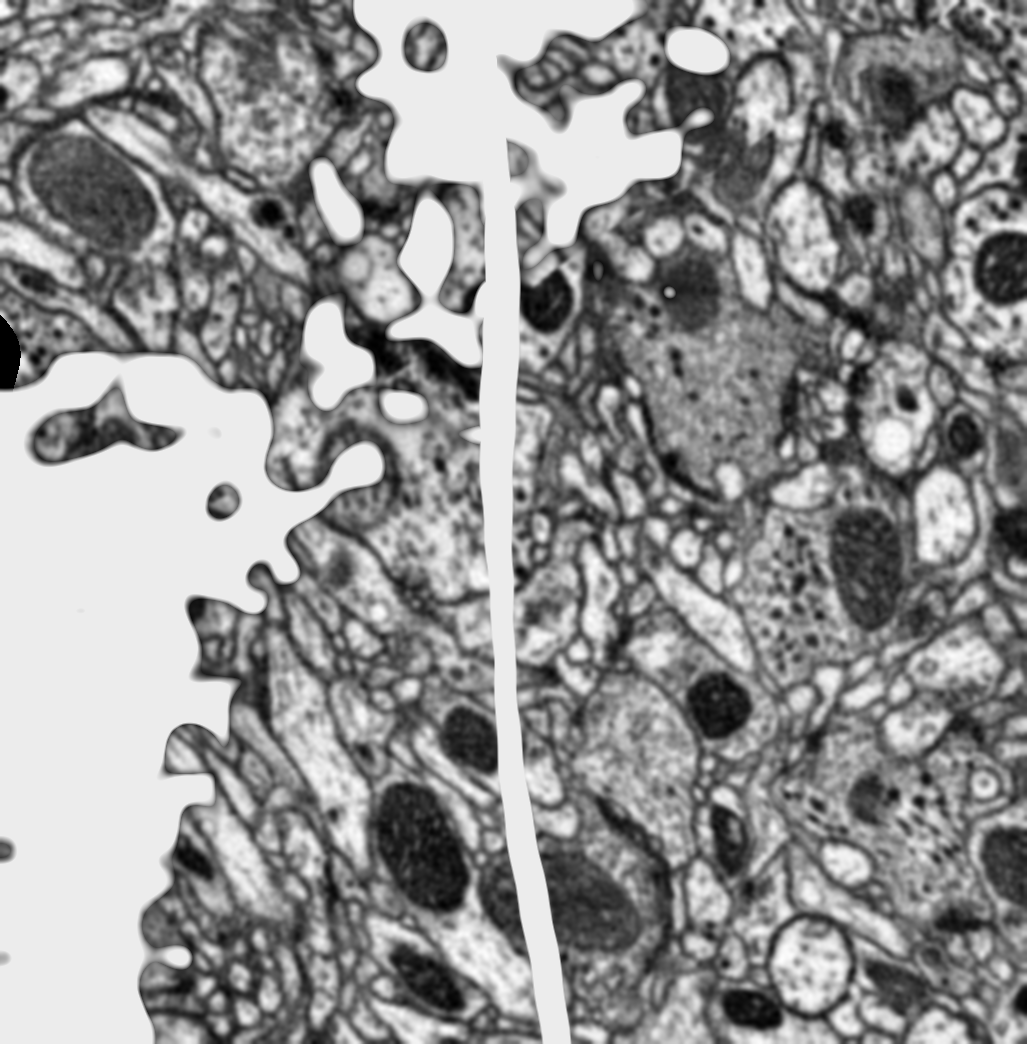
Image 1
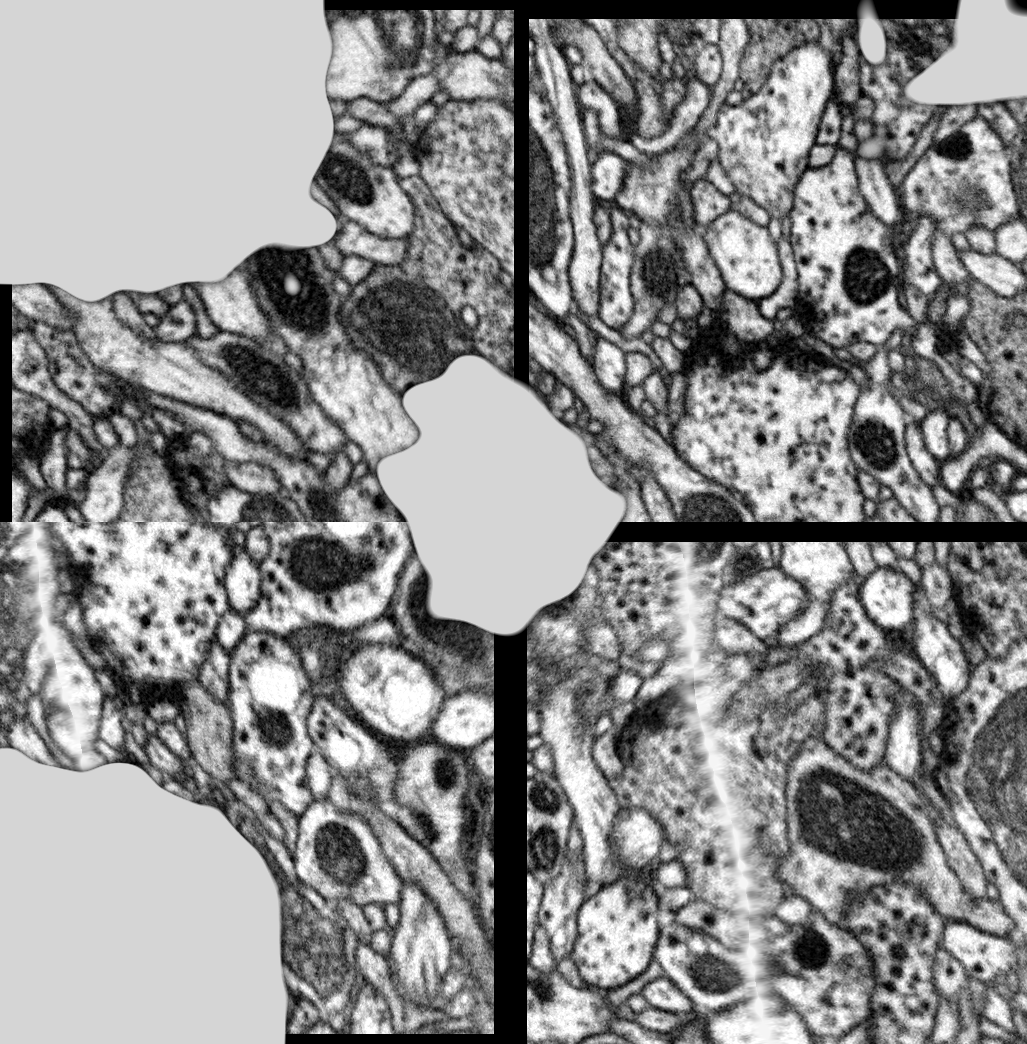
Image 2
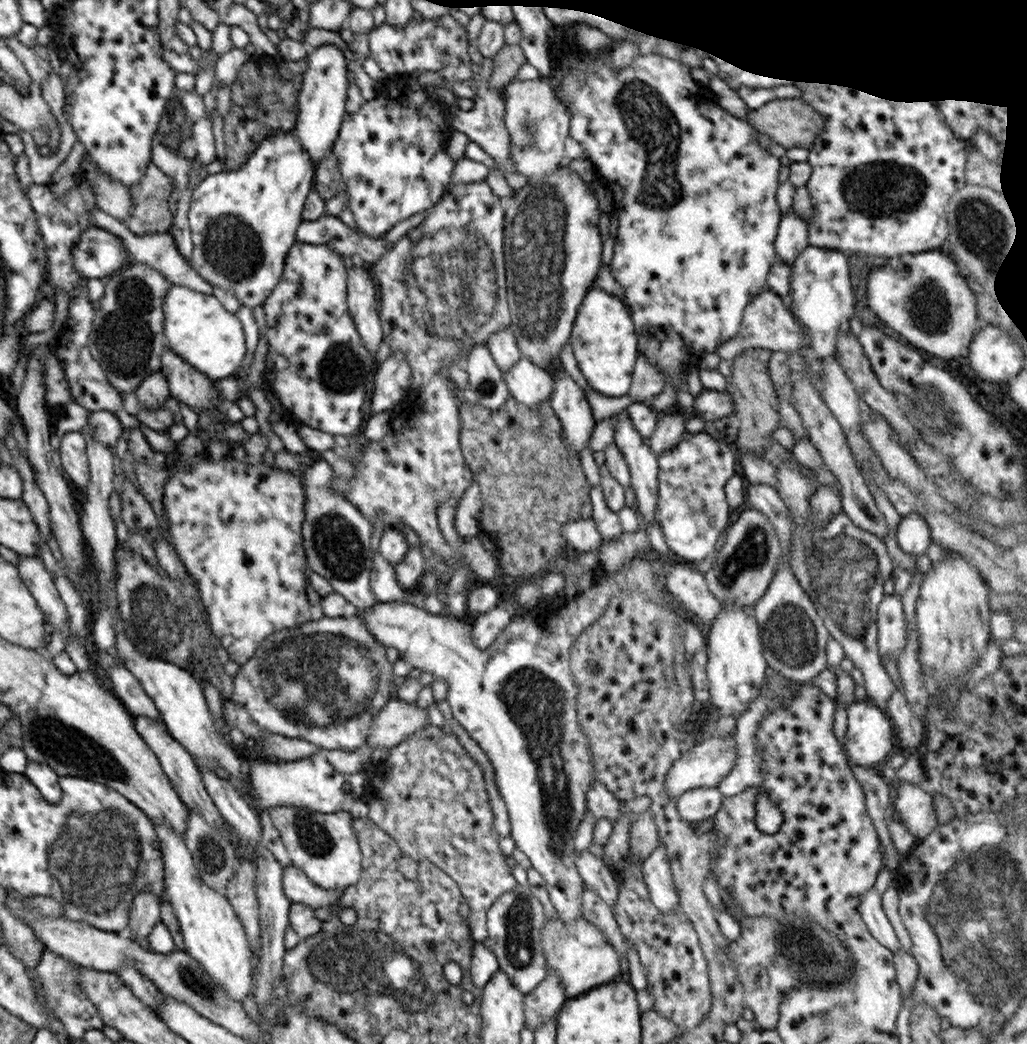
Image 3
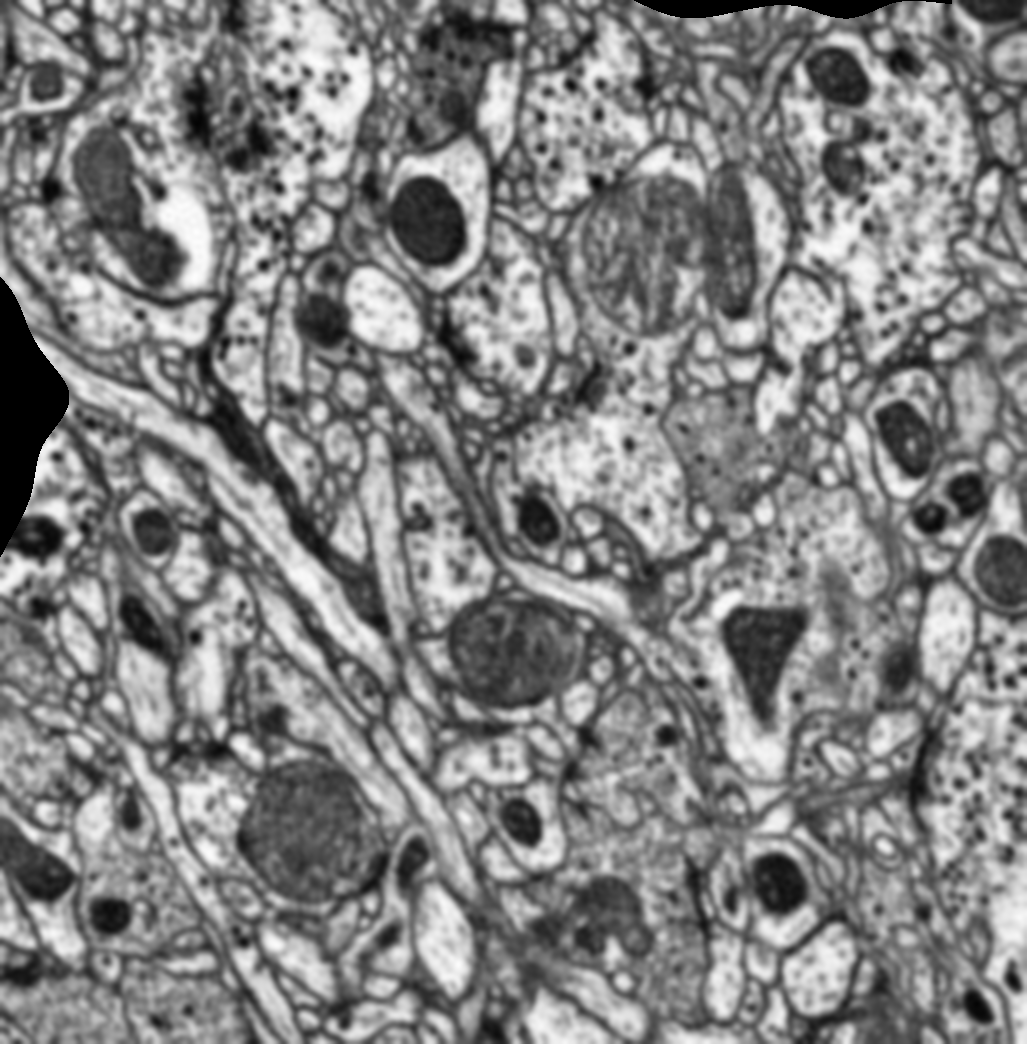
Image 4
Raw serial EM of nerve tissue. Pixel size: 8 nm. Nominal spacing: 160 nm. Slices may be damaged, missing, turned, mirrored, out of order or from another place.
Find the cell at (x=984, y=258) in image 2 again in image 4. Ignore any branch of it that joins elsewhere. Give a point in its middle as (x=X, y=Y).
(x=744, y=369)

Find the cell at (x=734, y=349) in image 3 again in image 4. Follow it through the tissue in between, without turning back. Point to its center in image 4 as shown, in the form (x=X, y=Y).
(x=970, y=256)

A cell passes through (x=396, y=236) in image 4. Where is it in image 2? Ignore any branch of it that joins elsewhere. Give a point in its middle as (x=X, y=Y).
(x=764, y=147)

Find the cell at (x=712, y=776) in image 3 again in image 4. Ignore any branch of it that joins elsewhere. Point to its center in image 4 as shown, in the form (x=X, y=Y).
(x=888, y=729)

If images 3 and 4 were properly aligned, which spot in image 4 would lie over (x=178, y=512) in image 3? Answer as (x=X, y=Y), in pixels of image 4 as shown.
(x=376, y=485)

